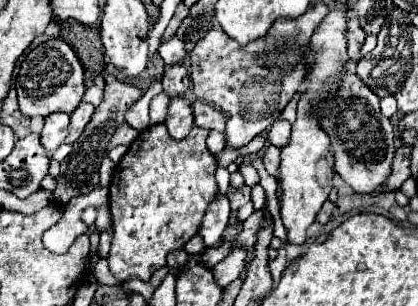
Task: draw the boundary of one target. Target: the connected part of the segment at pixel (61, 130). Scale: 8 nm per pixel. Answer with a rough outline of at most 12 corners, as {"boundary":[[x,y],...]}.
{"boundary":[[69,115],[45,117],[41,143],[55,151],[69,133]]}

